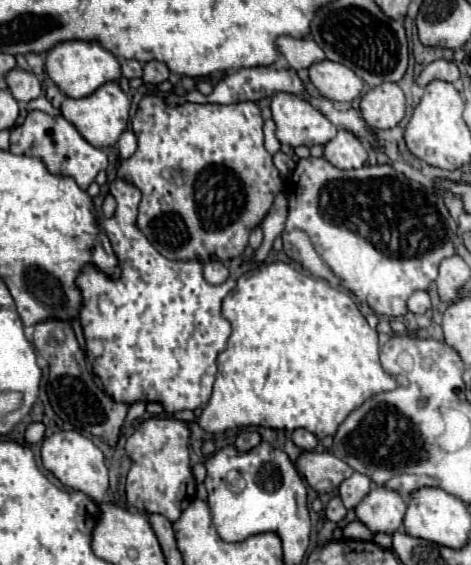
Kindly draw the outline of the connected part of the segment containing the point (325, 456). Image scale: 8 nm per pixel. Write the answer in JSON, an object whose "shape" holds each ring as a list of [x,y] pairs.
{"shape":[[[302,452],[296,460],[300,474],[318,494],[330,494],[342,480],[350,478],[354,470],[330,452]]]}

